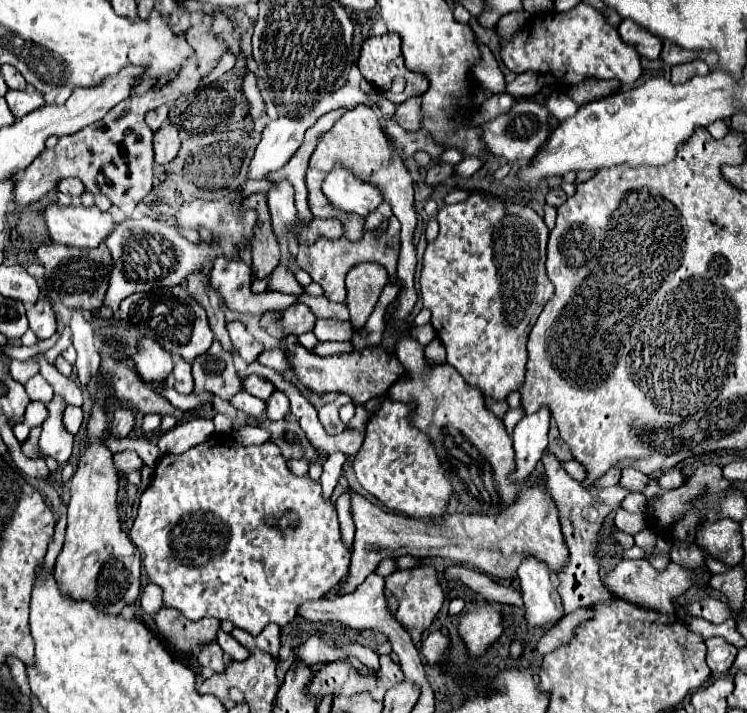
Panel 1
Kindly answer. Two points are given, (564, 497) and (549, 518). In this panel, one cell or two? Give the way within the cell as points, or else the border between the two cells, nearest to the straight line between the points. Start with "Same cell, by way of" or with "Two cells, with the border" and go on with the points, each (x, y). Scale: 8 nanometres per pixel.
Two cells, with the border (544, 486), (550, 492), (558, 507), (559, 521), (561, 522), (569, 554), (568, 563), (564, 564), (564, 567), (554, 574)

